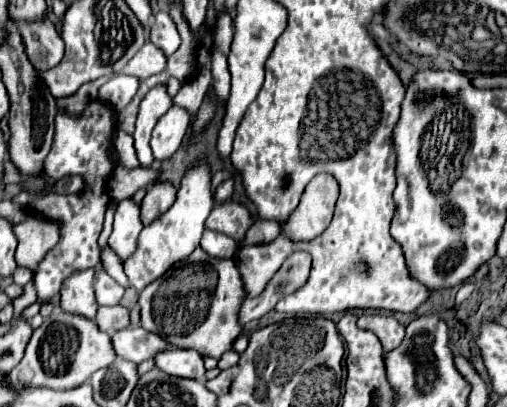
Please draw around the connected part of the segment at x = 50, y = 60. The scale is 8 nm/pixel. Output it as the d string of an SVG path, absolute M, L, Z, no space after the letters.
M48 18L18 24L26 54L36 70L54 68L64 56L64 42Z

